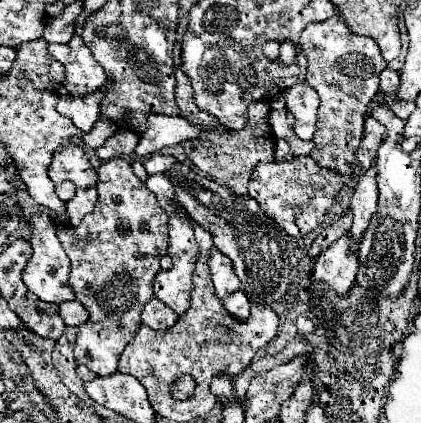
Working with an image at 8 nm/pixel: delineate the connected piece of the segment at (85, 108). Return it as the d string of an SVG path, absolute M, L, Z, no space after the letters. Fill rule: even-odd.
M100 89L98 93L94 95L88 95L88 97L74 97L72 101L60 97L58 101L58 111L66 117L72 119L72 123L82 129L82 131L90 131L92 125L98 121L100 117L100 103L102 99L106 97L108 91Z

